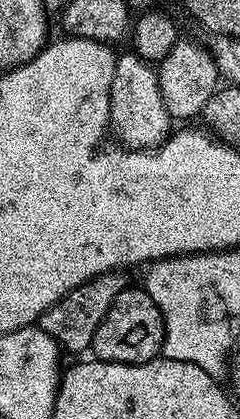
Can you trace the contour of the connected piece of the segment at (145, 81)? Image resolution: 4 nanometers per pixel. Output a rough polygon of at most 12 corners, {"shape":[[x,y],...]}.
{"shape":[[115,57],[110,130],[123,147],[153,150],[172,132],[158,71]]}

